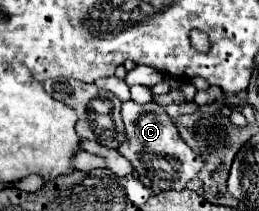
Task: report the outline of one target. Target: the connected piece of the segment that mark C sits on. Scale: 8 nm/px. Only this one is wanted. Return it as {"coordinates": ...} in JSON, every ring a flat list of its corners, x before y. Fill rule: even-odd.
{"coordinates":[[132,100,122,102,122,122,126,126,126,142,118,148,118,152,132,162,138,176,148,178,152,186,158,186,162,190,182,190,188,180,192,180,200,168,202,158,186,146,186,142,178,136,178,130,174,128,170,116,162,110,162,106,148,102,148,104,136,104],[150,154,150,162,142,162,142,156]]}

